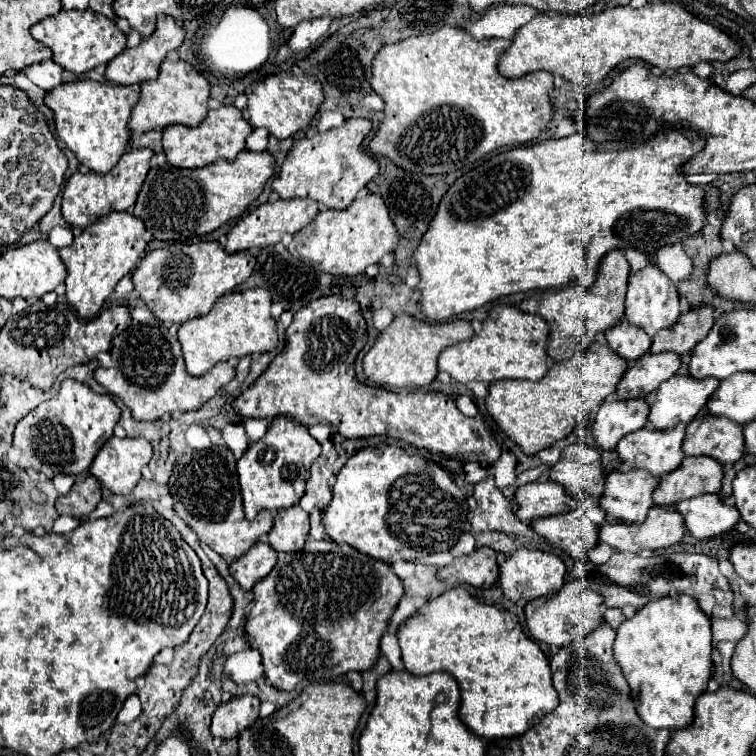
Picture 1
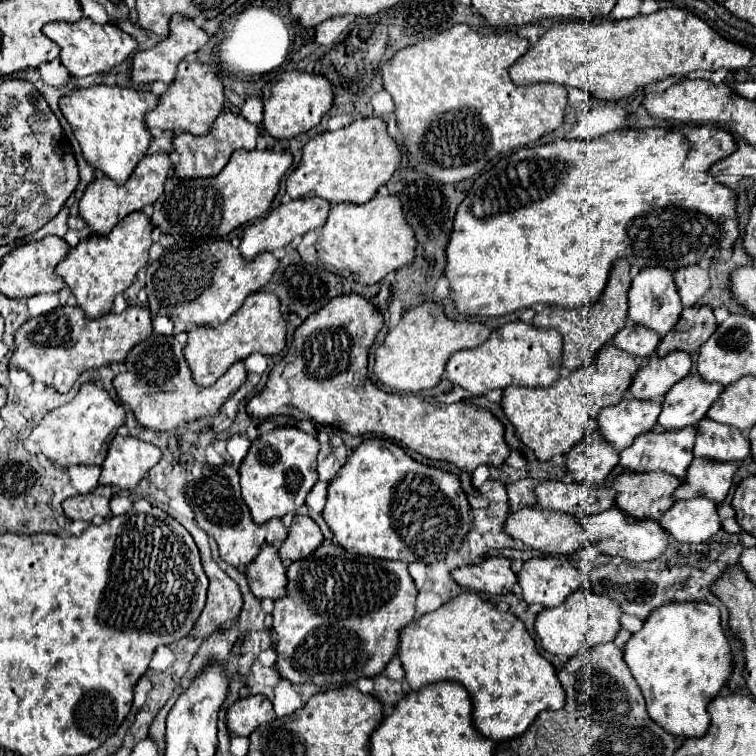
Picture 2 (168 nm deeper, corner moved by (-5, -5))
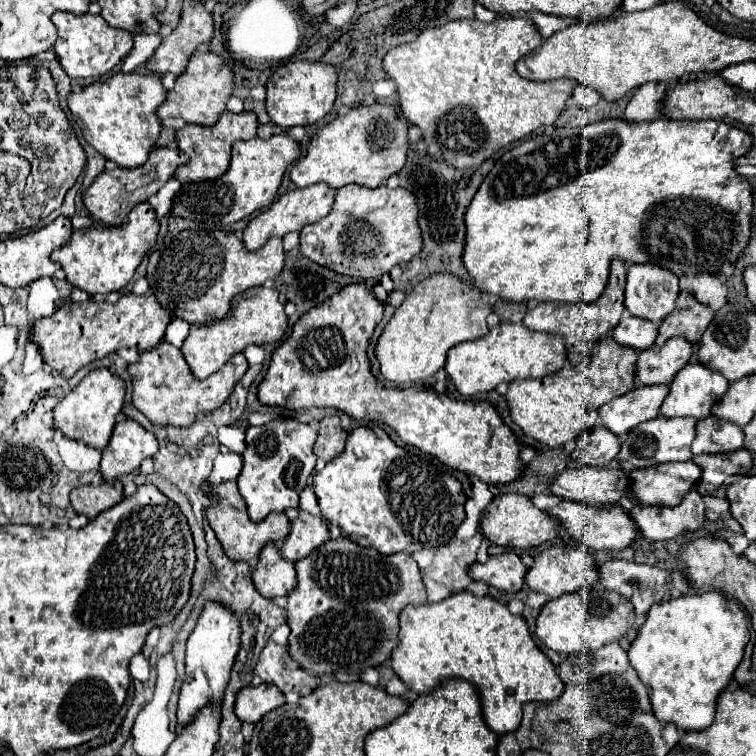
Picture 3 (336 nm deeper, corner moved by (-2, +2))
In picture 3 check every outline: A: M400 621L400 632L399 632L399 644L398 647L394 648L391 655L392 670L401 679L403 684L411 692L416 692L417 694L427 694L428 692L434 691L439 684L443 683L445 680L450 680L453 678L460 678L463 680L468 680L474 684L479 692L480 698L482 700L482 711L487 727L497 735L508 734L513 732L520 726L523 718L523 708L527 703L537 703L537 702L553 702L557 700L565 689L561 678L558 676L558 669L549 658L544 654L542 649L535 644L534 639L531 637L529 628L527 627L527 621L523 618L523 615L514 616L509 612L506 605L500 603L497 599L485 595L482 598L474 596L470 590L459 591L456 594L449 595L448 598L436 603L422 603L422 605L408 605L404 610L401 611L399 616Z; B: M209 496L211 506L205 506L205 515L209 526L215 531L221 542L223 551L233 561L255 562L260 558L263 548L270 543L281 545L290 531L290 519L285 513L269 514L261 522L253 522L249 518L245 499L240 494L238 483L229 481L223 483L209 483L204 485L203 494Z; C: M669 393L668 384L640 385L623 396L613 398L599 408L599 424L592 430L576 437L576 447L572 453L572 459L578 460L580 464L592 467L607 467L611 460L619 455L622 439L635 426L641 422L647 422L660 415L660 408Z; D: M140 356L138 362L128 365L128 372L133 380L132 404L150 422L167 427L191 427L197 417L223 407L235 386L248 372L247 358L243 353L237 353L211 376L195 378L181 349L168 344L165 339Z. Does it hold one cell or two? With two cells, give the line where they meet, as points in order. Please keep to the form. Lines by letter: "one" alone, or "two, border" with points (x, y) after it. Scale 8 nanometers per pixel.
A: one
B: one
C: two, border (599, 423), (603, 424), (621, 439)
D: one

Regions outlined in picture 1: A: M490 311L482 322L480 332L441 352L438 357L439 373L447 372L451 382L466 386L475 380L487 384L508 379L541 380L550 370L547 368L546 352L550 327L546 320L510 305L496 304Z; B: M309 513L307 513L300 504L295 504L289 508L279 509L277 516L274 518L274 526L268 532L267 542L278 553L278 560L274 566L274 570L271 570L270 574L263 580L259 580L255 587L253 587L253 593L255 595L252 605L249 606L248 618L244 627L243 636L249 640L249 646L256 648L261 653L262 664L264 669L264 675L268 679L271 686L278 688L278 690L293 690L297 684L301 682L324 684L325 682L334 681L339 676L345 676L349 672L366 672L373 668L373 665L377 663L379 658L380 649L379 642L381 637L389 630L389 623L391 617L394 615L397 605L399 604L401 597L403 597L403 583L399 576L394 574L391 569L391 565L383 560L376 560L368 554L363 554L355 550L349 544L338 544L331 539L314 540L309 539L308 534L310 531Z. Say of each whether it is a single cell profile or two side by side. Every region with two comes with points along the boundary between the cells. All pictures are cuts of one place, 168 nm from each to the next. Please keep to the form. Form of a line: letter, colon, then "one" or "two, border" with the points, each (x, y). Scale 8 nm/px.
A: one
B: two, border (308, 538), (300, 550), (278, 553)

